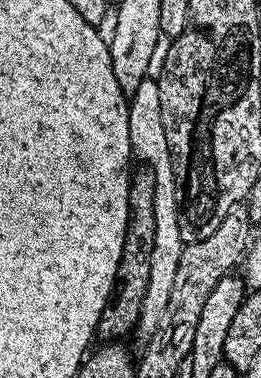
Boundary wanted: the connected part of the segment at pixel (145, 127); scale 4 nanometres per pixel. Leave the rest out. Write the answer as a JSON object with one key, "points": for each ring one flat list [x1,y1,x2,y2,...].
{"points":[[147,79,139,83,139,87,135,87,135,91,129,97,127,131,131,135,133,157,141,160,140,164,148,167,153,173,155,185,155,247,151,251,151,275,147,278,147,295,143,295,143,311,139,311,135,330,138,342,144,343,151,339,151,335,155,335,159,319,163,319,163,311,167,311,167,303,171,300,171,287,175,283,175,270,179,267,179,255,186,246,179,235,179,203,175,199,175,171,171,163,171,147,167,147,167,131,163,127,163,103,159,99,156,80]]}

